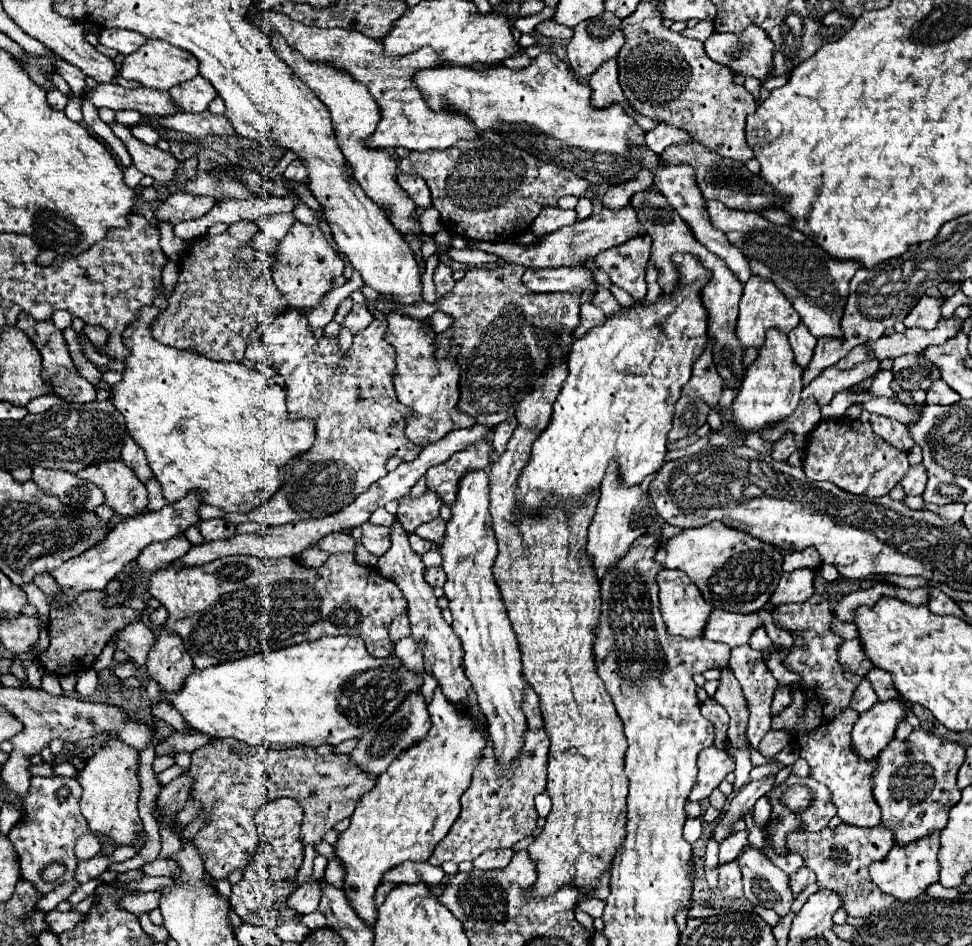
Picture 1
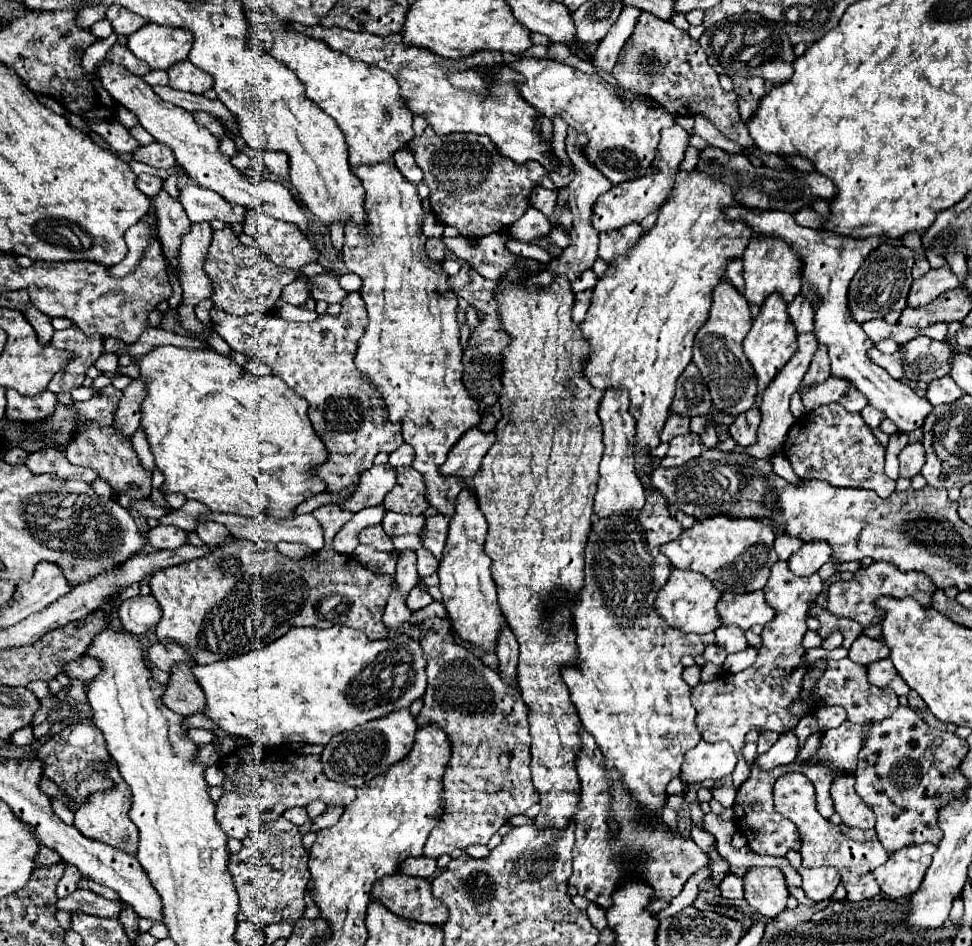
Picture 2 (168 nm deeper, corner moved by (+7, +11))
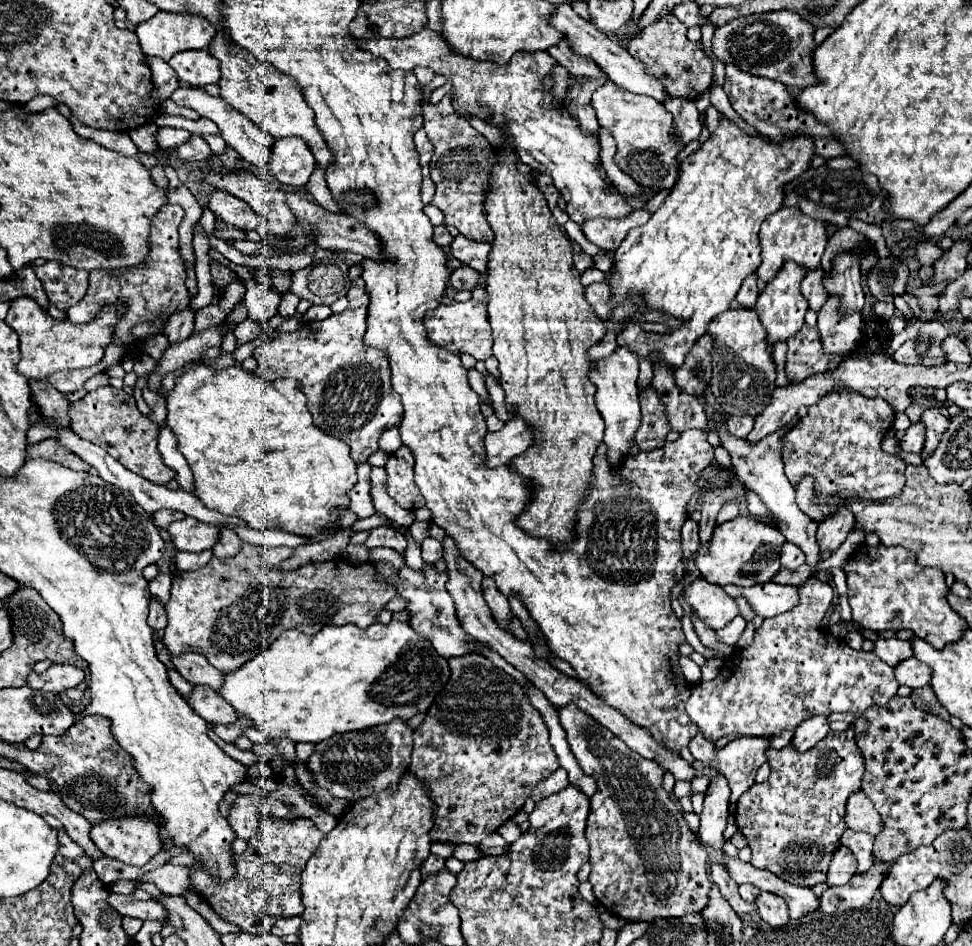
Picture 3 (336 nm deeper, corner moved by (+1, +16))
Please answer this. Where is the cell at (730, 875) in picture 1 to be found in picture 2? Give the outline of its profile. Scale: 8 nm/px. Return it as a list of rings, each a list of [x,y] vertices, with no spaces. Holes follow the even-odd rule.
[[[729,871],[725,875],[725,881],[721,881],[721,885],[719,885],[719,891],[727,899],[739,899],[739,897],[743,897],[743,879]]]

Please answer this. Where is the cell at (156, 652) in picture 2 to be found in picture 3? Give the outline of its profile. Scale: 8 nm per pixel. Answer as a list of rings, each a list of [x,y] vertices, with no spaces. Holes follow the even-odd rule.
[[[187,652],[179,658],[173,658],[173,664],[177,668],[177,672],[189,682],[189,684],[199,684],[199,686],[209,686],[215,692],[219,692],[219,688],[223,686],[223,674],[213,668],[207,658],[203,658],[203,654],[195,654],[195,652]]]

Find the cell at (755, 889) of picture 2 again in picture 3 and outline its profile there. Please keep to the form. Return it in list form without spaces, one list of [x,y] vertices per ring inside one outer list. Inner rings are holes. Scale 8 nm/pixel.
[[[761,892],[759,898],[755,900],[757,904],[757,912],[759,916],[773,928],[779,928],[783,924],[789,922],[789,908],[785,904],[783,898],[769,894],[769,892]]]

